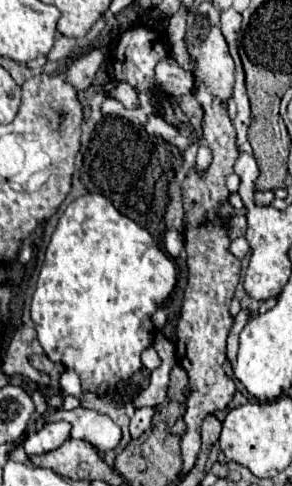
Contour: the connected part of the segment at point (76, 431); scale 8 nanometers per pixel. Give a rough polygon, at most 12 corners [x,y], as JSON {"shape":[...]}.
{"shape":[[53,410],[45,420],[71,424],[71,438],[101,454],[118,446],[122,431],[95,410]]}

